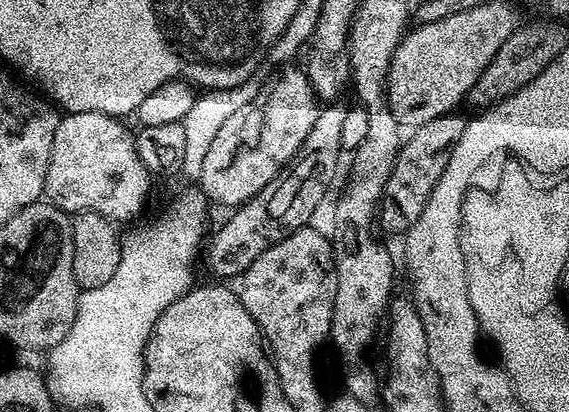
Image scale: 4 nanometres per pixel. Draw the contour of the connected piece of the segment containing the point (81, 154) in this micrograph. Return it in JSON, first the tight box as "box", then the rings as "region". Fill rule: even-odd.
{"box":[43,112,152,222],"region":[[[72,112],[60,119],[43,191],[61,211],[96,212],[112,222],[131,220],[146,206],[151,183],[152,177],[137,154],[132,129],[122,119],[100,112]]]}

